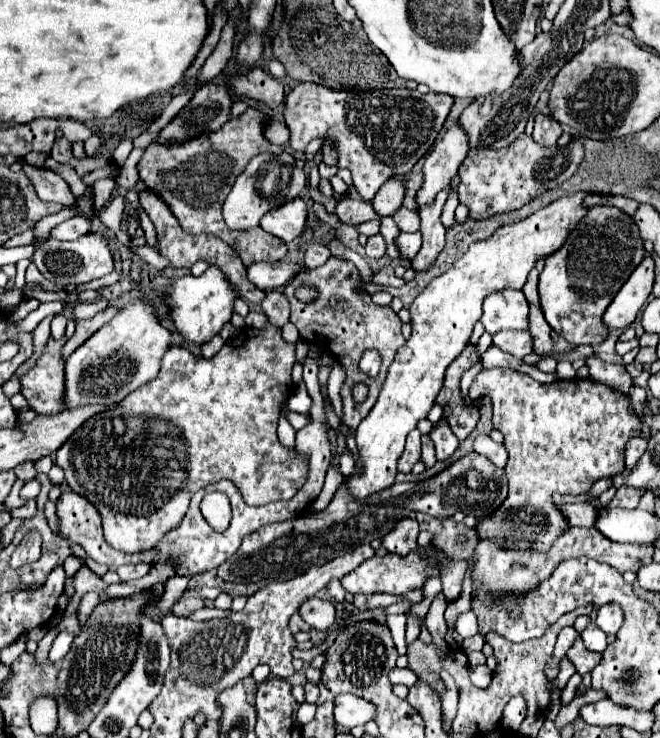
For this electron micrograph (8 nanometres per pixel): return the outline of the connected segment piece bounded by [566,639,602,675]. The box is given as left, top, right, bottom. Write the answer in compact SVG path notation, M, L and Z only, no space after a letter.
M576 639L574 645L570 647L570 651L568 651L566 655L568 655L568 659L576 665L576 671L578 671L580 675L590 673L590 671L600 663L600 659L602 659L602 653L596 653L596 651L586 649L586 645L584 645L582 639Z

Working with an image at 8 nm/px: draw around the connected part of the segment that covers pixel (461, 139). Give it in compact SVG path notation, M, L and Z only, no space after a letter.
M454 125L426 155L422 169L424 183L416 193L416 211L420 211L424 205L430 205L444 187L450 187L450 181L454 175L458 175L458 167L462 165L466 155L466 133L462 133L462 129Z

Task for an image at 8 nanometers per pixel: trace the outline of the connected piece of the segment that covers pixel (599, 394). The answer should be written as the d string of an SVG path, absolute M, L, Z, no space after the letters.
M482 369L469 389L469 396L476 400L480 393L492 399L494 427L504 433L504 445L508 451L506 477L510 489L508 497L494 513L478 519L476 535L502 549L550 549L552 541L570 529L566 515L560 513L552 495L564 493L562 489L590 489L598 479L612 478L614 473L624 469L624 445L630 437L640 435L640 419L638 413L632 411L632 399L592 379L540 383L528 373L512 369Z

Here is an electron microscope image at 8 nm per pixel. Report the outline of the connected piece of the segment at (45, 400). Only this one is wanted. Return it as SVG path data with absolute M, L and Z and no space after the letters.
M66 337L60 341L50 339L36 361L36 367L22 377L20 391L38 415L54 415L66 409L66 365L62 359L64 343Z

